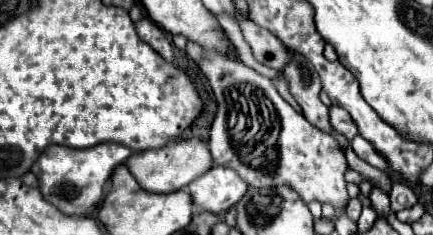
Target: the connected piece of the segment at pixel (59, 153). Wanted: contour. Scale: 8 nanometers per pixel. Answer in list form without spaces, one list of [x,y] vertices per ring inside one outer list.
[[[101,143],[89,149],[71,149],[63,145],[47,147],[41,157],[33,163],[31,171],[41,181],[41,195],[47,203],[55,205],[67,215],[87,215],[103,199],[103,187],[111,177],[113,169],[127,161],[131,151],[121,143]]]

